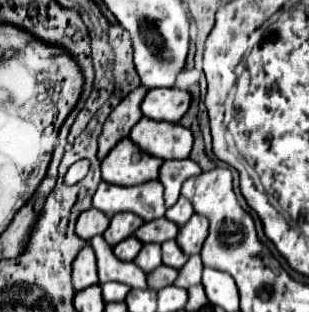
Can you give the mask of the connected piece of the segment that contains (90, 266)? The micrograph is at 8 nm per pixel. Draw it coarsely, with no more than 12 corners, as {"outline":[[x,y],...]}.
{"outline":[[85,245],[73,261],[73,289],[99,285],[95,253]]}

